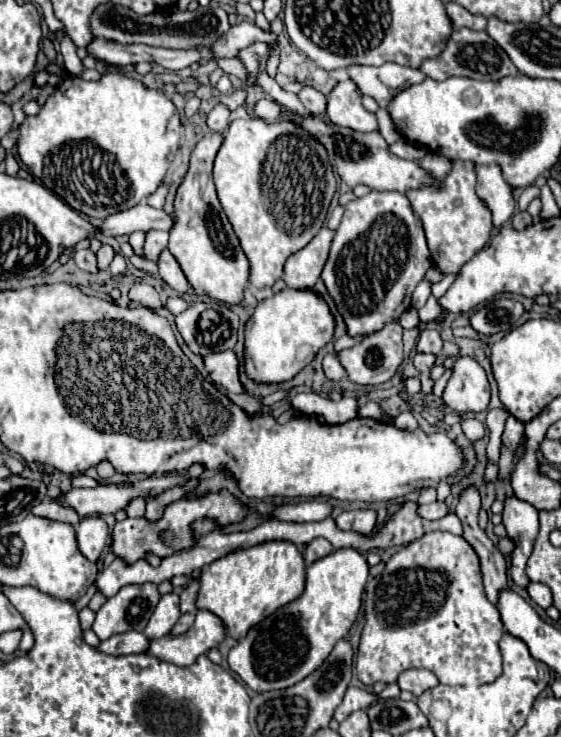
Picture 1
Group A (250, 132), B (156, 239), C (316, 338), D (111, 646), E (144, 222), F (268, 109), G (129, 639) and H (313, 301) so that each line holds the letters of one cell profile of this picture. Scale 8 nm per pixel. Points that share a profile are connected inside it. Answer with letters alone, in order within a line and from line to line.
A
B
C H
D G
E
F

